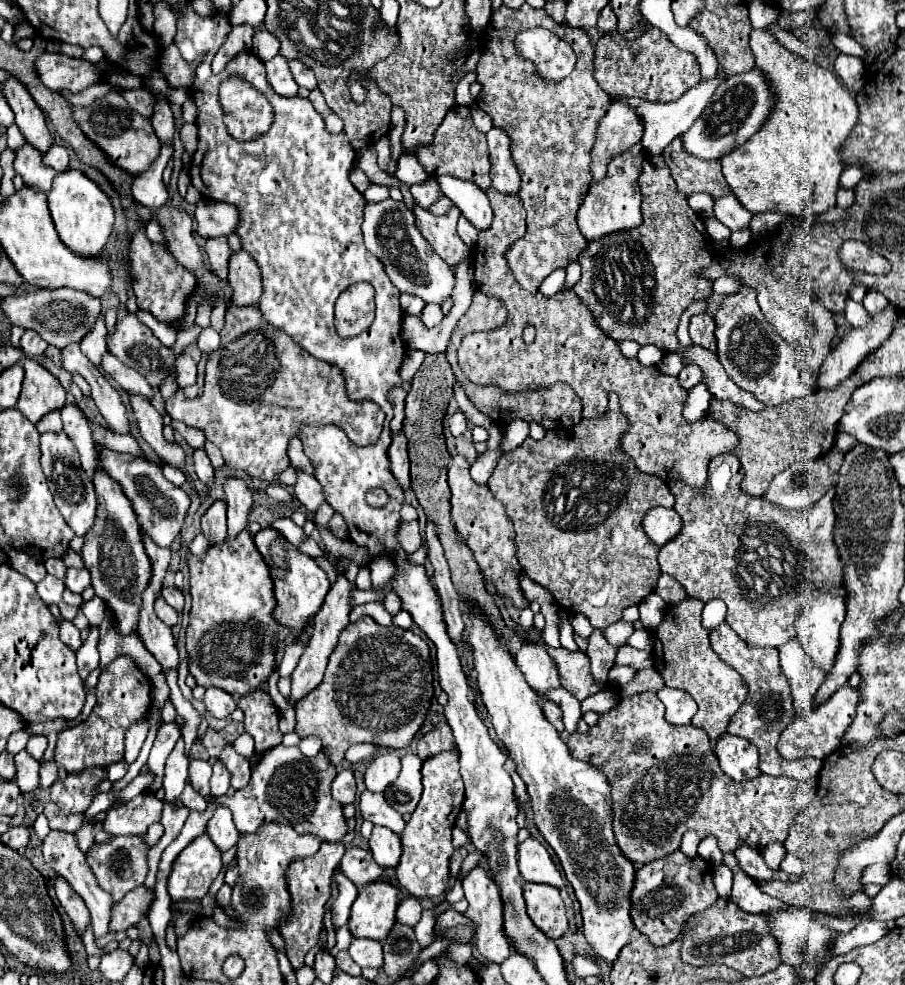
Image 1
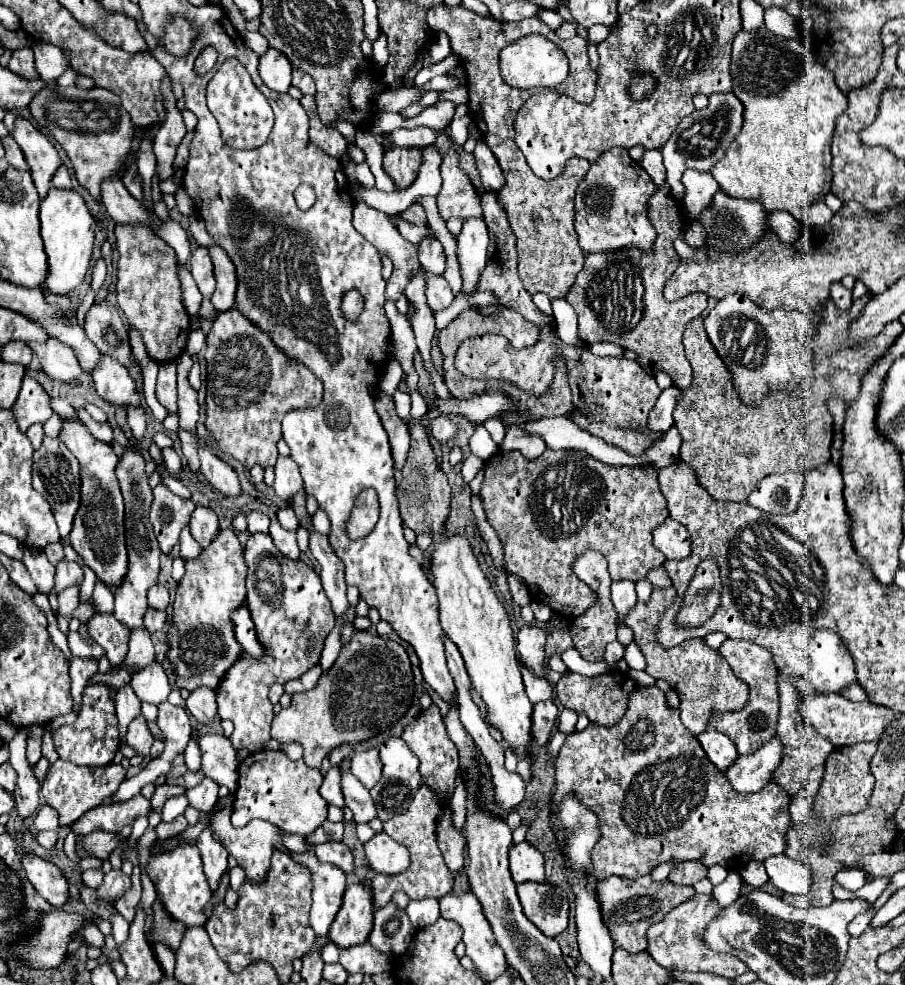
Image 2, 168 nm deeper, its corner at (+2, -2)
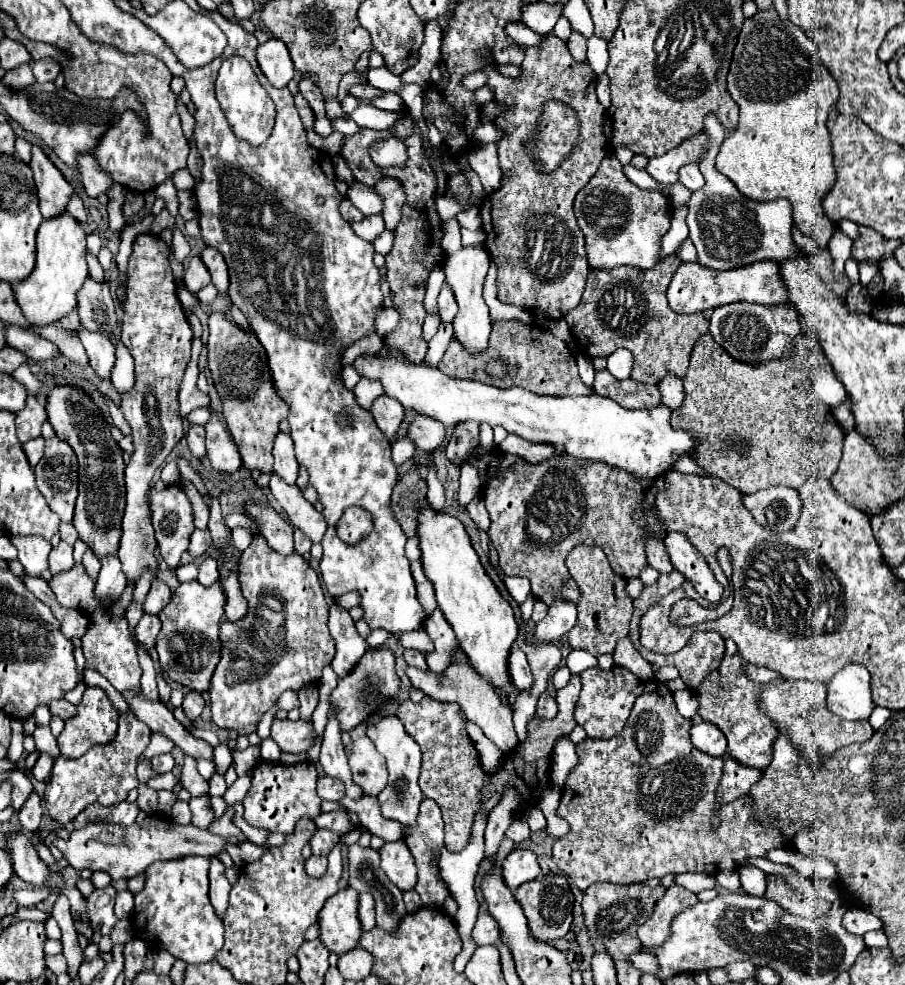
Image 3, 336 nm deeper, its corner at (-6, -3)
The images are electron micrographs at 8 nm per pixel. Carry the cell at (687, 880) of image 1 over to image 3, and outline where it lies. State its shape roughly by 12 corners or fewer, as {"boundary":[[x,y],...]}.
{"boundary":[[595,883],[583,895],[591,941],[639,953],[637,929],[663,887]]}

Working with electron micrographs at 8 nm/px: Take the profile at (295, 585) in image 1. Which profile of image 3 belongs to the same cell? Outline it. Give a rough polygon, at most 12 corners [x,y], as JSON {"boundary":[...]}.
{"boundary":[[255,535],[207,695],[249,735],[335,655],[317,573]]}

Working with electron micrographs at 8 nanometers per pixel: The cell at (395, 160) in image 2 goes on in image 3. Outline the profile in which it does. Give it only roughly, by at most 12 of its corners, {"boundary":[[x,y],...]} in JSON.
{"boundary":[[379,181],[373,191],[383,197],[381,217],[393,231],[405,203],[399,181]]}

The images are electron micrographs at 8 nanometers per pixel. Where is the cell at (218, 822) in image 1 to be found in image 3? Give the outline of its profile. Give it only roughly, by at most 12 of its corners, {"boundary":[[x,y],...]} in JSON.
{"boundary":[[211,859],[209,901],[223,919],[231,885],[221,861]]}

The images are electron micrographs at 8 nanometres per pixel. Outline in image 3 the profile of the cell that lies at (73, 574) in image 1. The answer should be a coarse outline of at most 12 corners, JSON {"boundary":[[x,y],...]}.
{"boundary":[[61,541],[49,553],[49,571],[75,565],[73,549]]}

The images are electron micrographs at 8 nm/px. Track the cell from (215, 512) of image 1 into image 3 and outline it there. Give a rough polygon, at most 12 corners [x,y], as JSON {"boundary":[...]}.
{"boundary":[[195,529],[189,555],[201,557],[211,547],[209,531]]}

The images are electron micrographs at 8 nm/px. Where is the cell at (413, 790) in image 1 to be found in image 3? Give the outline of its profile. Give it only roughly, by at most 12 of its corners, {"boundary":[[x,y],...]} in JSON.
{"boundary":[[395,715],[367,723],[387,759],[383,817],[417,823],[419,745]]}

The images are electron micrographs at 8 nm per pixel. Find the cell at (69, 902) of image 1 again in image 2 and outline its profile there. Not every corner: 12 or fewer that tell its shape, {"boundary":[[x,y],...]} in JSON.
{"boundary":[[31,854],[21,864],[39,896],[67,904],[69,882],[49,860]]}

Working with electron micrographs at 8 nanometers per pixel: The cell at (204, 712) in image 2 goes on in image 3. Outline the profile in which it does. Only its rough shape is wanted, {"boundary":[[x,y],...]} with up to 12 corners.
{"boundary":[[187,691],[183,699],[183,713],[189,721],[195,721],[205,699],[201,693]]}

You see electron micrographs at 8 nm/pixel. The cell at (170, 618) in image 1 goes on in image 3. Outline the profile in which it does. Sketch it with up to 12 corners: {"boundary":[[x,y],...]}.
{"boundary":[[143,615],[135,639],[151,651],[159,635],[157,615]]}

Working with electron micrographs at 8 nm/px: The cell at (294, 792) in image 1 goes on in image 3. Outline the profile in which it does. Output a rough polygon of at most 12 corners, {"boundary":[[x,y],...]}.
{"boundary":[[259,761],[245,795],[245,821],[293,833],[317,817],[311,763]]}

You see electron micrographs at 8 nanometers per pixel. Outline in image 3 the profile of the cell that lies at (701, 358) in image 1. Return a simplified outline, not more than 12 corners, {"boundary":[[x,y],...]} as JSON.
{"boundary":[[671,255],[589,271],[563,317],[589,357],[633,353],[631,379],[683,379],[703,313],[669,309]]}

